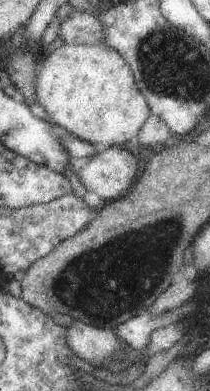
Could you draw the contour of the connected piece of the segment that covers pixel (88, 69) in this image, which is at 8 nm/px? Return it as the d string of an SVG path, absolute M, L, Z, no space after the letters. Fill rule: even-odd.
M63 44L48 53L33 77L33 99L49 122L99 148L134 137L149 114L130 68L119 53L104 44Z

